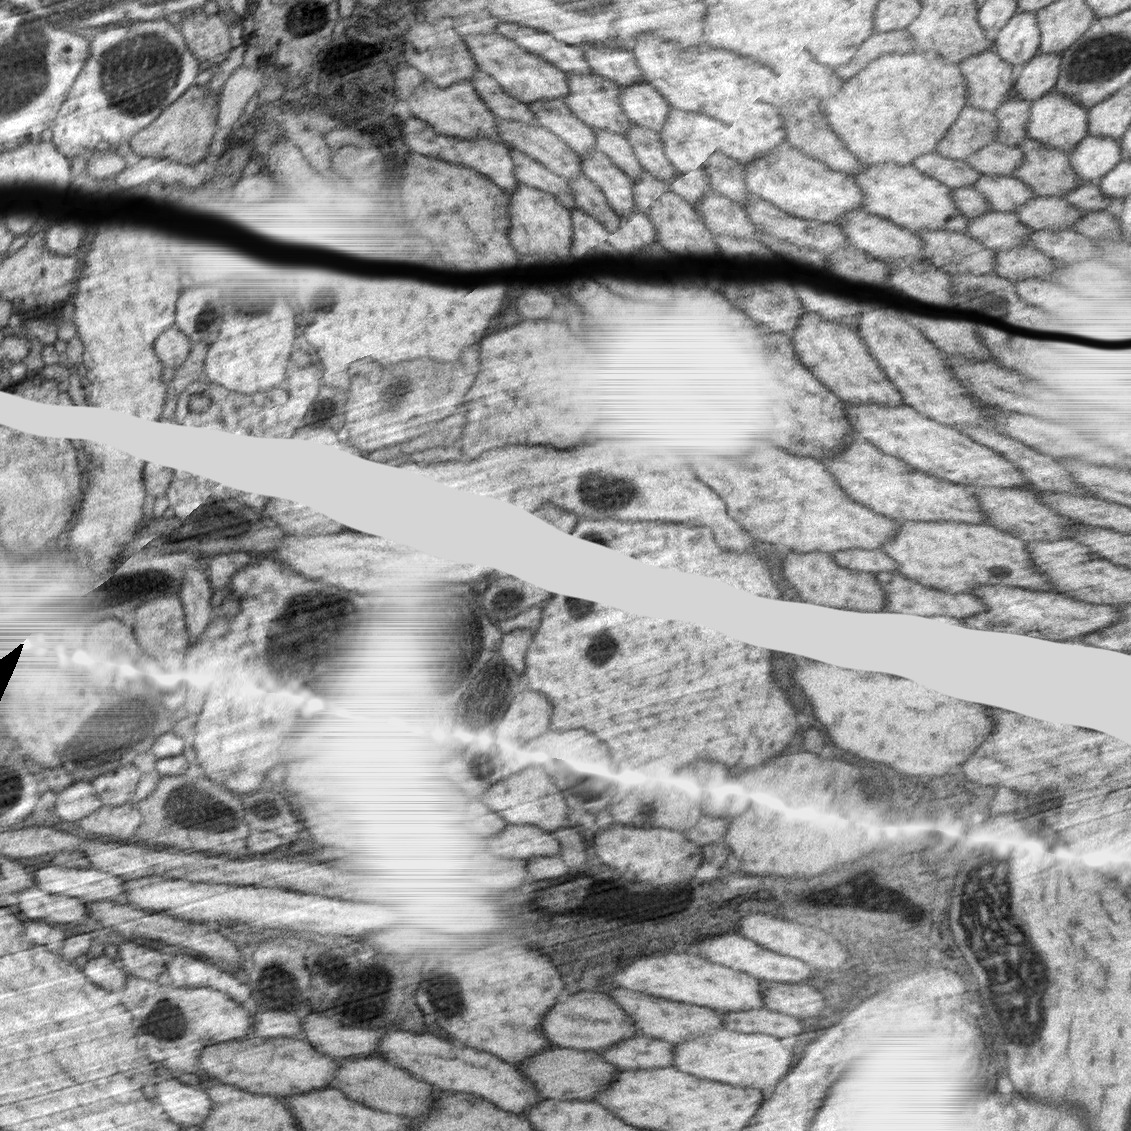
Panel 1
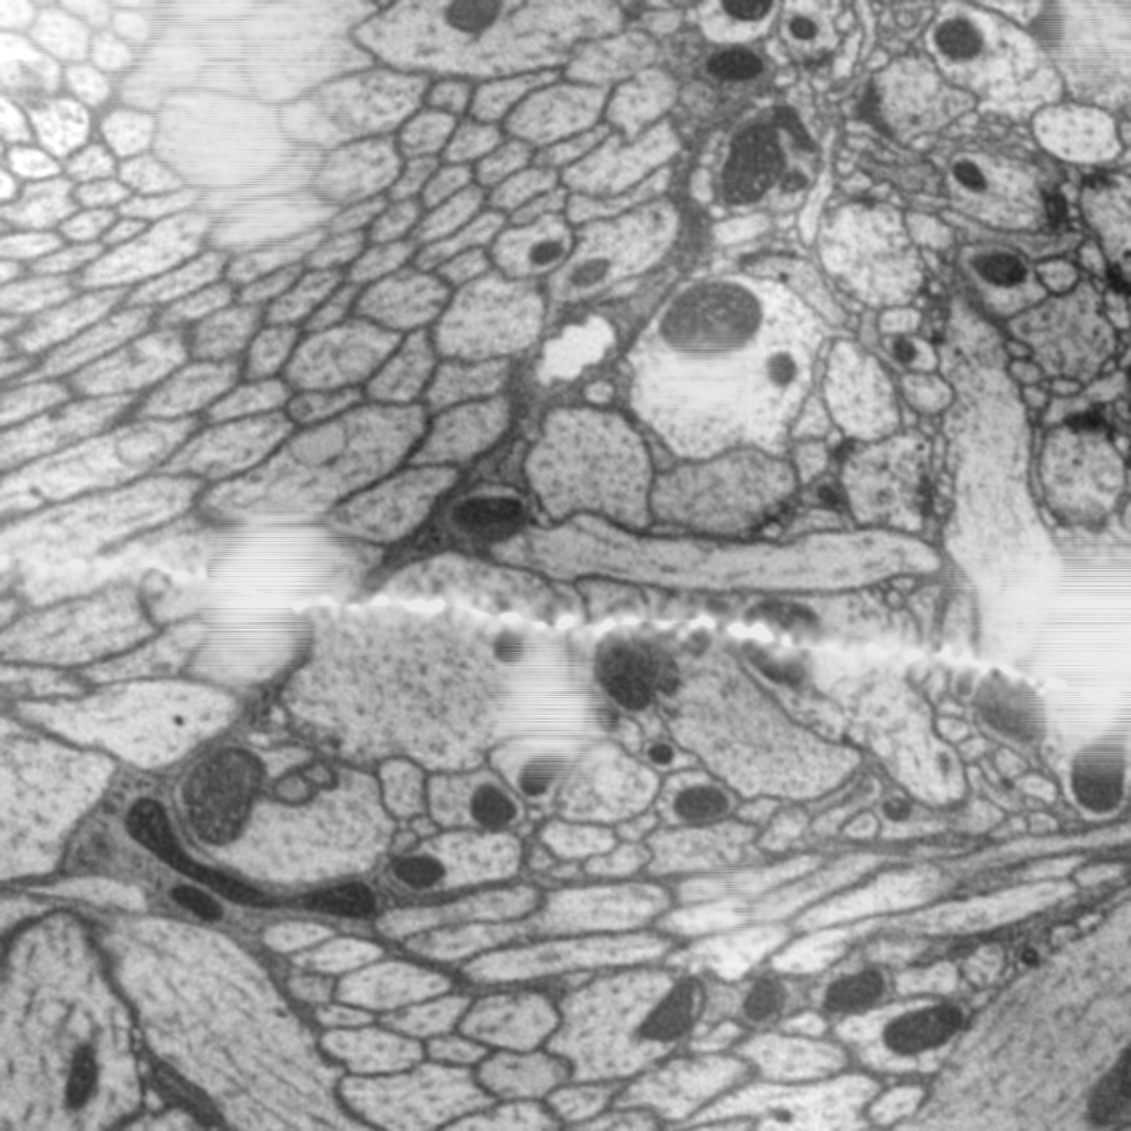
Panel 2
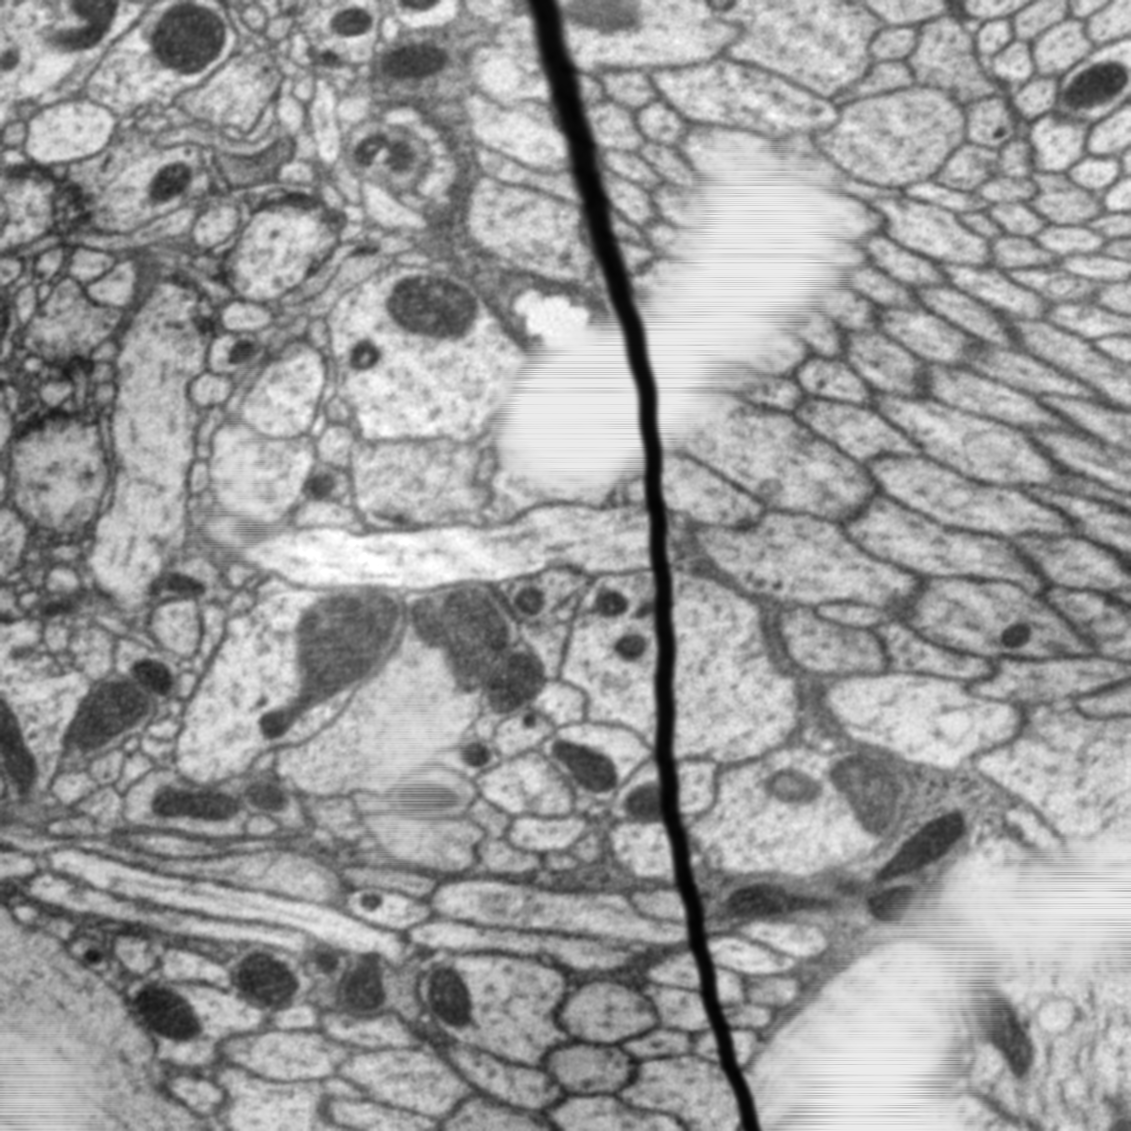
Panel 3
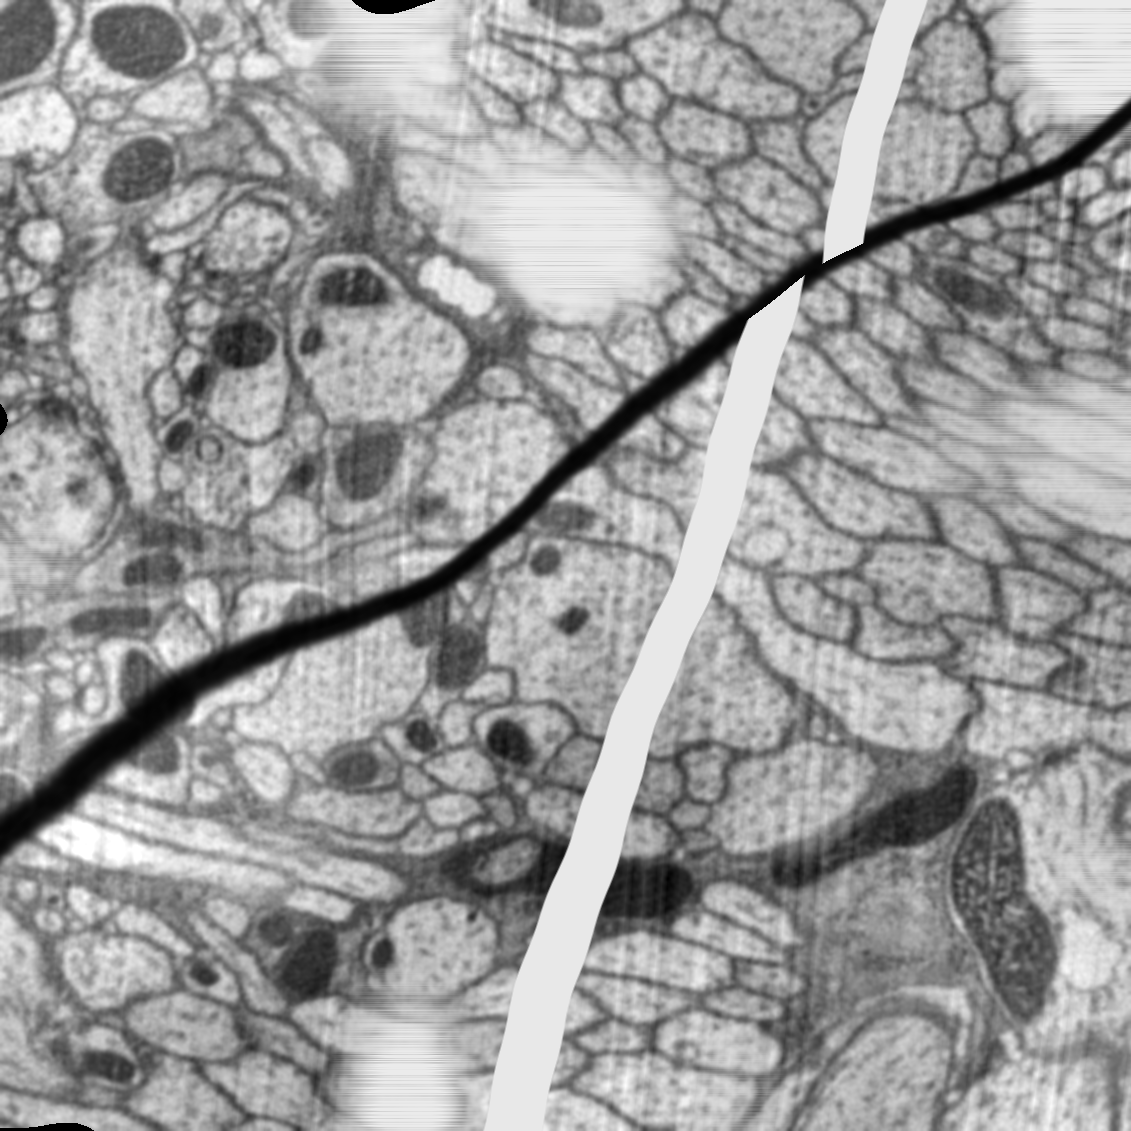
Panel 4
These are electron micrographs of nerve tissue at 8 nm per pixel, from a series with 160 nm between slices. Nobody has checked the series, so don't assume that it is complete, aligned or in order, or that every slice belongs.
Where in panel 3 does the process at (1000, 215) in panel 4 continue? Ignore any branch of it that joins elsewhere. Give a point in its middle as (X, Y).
(1063, 239)

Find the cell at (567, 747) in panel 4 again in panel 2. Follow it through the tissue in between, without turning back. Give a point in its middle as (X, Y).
(477, 801)

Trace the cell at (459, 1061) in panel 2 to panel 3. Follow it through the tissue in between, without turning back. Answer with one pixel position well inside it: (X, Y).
(659, 1043)

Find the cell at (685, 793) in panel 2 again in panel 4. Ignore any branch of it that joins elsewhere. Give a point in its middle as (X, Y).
(357, 768)

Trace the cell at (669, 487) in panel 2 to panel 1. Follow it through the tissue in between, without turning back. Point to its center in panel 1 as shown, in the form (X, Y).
(387, 404)

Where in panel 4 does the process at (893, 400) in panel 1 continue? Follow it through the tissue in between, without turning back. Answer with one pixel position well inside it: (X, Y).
(800, 376)

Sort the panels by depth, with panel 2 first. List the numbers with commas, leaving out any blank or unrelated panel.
2, 3, 1, 4

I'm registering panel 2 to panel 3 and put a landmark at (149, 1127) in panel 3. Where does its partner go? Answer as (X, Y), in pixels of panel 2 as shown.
(974, 1127)

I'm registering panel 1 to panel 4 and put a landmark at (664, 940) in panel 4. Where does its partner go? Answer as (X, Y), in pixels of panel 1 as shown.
(667, 952)

